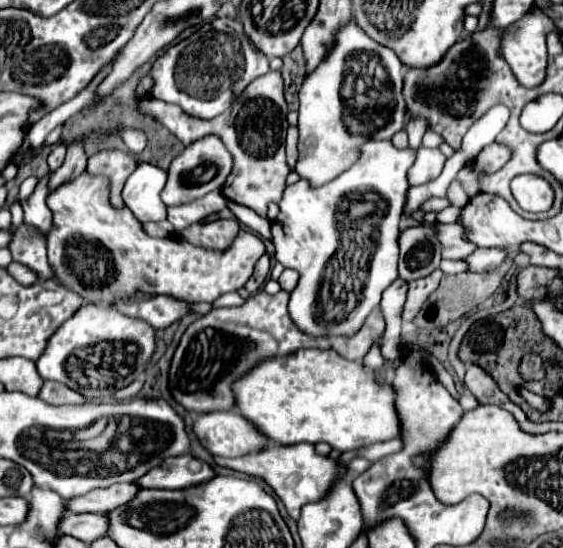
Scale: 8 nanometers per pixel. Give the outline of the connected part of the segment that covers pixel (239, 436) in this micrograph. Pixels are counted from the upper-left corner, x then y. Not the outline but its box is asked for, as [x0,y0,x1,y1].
[193,411,269,457]

